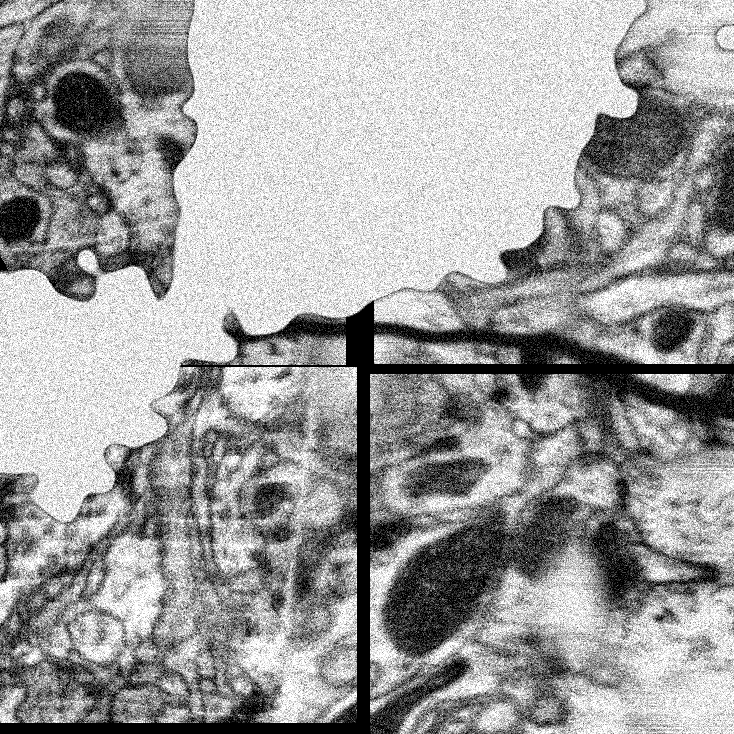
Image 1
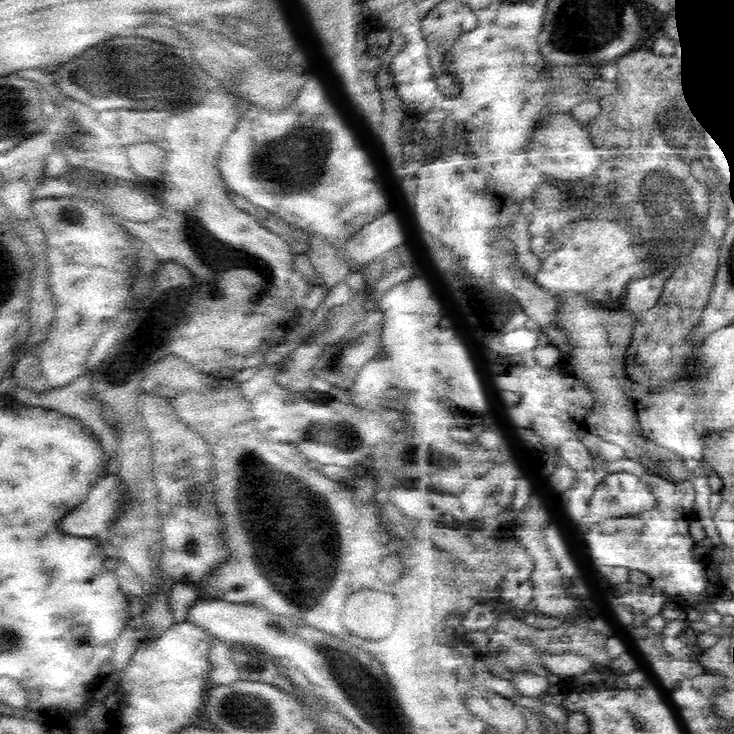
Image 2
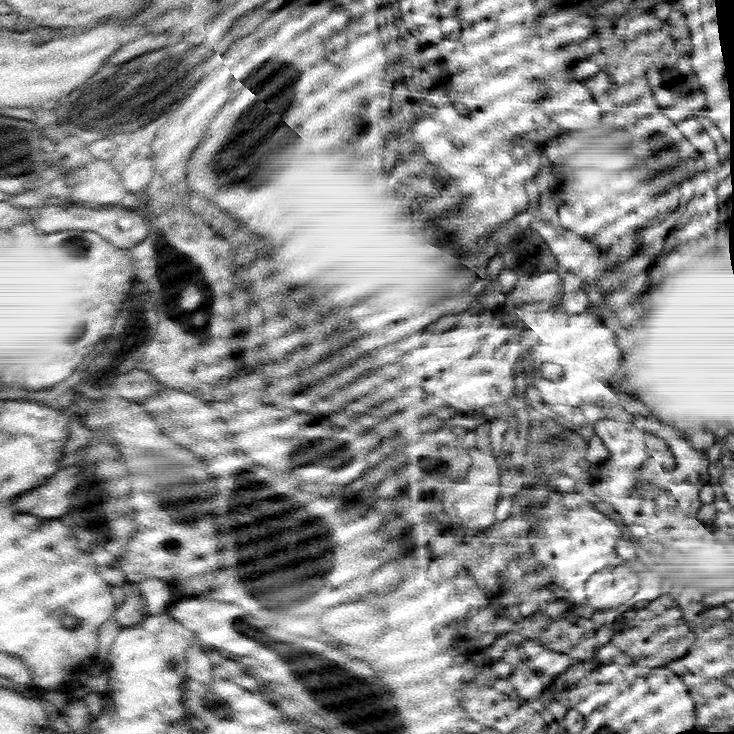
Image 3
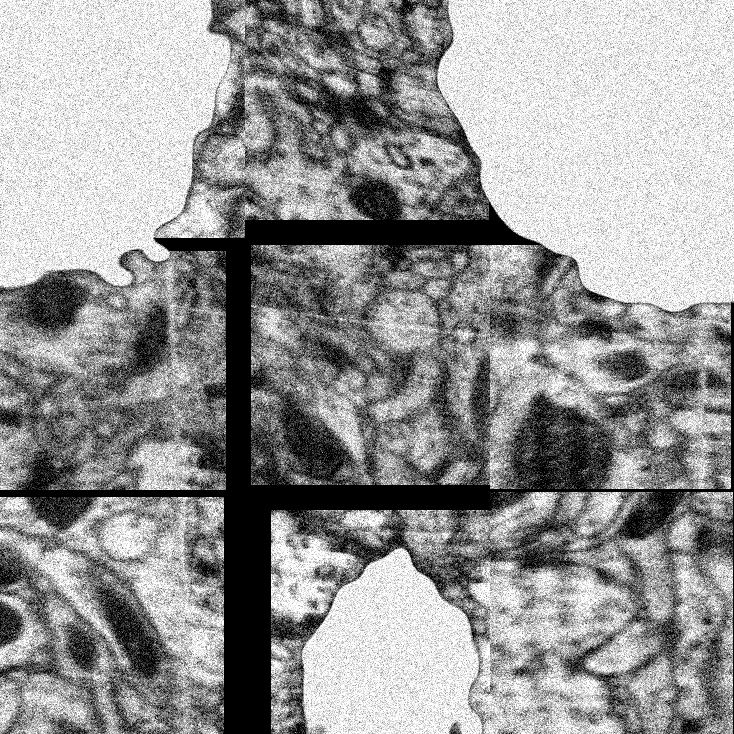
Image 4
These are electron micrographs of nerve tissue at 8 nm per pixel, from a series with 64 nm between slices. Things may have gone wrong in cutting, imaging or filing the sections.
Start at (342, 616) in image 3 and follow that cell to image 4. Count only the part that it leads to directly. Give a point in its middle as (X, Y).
(123, 536)

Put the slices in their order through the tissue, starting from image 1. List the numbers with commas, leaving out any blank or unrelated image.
1, 3, 2, 4

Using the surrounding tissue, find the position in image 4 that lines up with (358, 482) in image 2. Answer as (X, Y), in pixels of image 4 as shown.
(638, 406)

